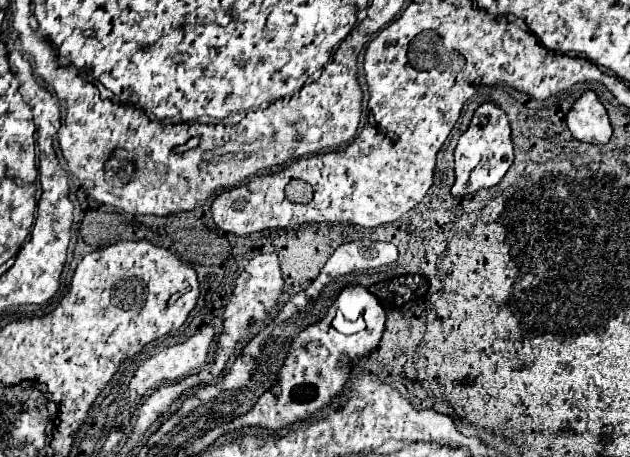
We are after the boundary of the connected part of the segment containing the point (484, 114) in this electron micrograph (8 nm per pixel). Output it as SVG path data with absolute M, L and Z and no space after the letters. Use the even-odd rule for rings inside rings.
M484 103L474 111L470 127L458 139L454 161L456 161L456 183L452 185L451 193L454 199L474 195L480 189L494 187L506 175L508 167L512 165L512 141L510 141L510 125L506 113L494 105Z

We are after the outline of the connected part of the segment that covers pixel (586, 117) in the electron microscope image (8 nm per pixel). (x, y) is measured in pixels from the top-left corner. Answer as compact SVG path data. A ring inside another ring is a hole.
M586 91L568 113L568 129L578 141L608 143L612 125L608 113L594 91Z

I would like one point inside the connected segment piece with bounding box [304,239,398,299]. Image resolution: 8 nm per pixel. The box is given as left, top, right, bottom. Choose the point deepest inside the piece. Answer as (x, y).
(363, 255)

